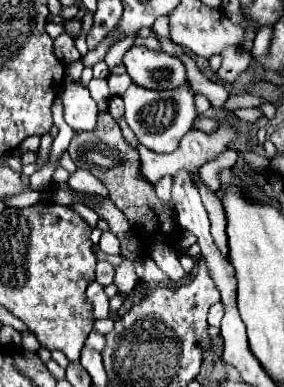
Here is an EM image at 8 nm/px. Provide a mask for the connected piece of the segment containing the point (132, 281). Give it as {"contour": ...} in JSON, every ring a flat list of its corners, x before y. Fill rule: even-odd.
{"contour":[[123,258,123,262,119,266,115,266,115,280,113,280,113,284,119,288,119,292,131,292,137,282,139,280,135,276,133,260,131,258]]}

